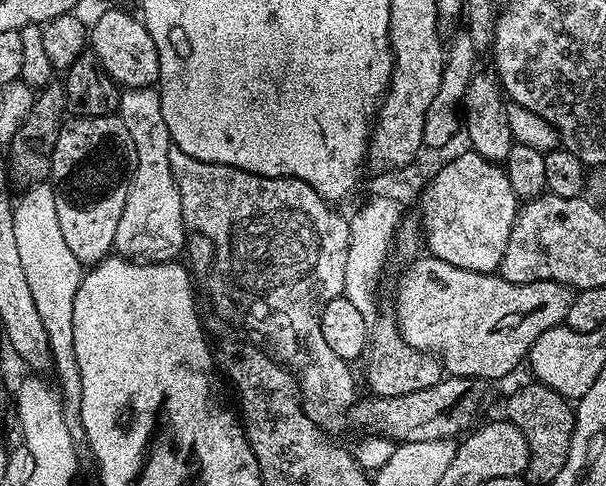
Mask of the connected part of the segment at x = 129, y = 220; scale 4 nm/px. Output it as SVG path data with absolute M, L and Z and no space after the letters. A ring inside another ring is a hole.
M154 86L123 89L118 95L116 114L124 128L128 128L128 136L132 136L136 160L134 173L130 175L128 196L124 200L124 212L120 212L120 224L116 224L114 250L132 262L175 261L186 249L188 231L182 220L180 192L168 160L172 143L168 124L164 124L157 89Z

